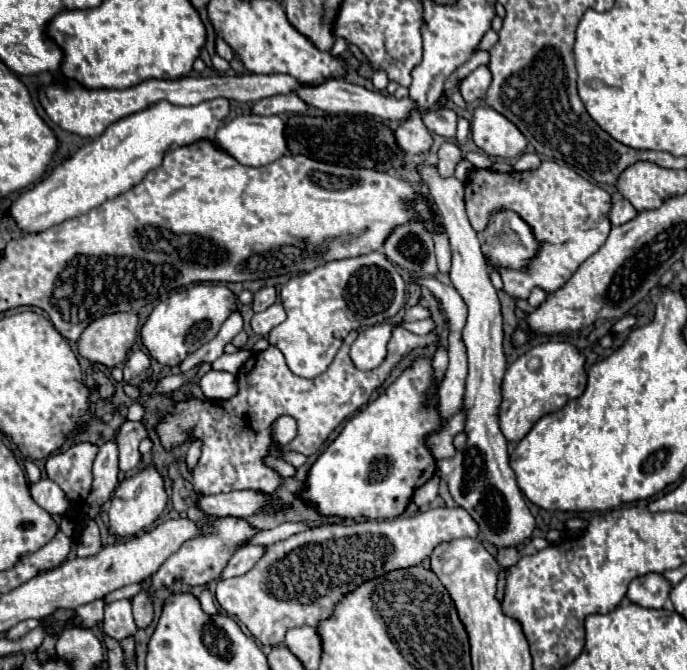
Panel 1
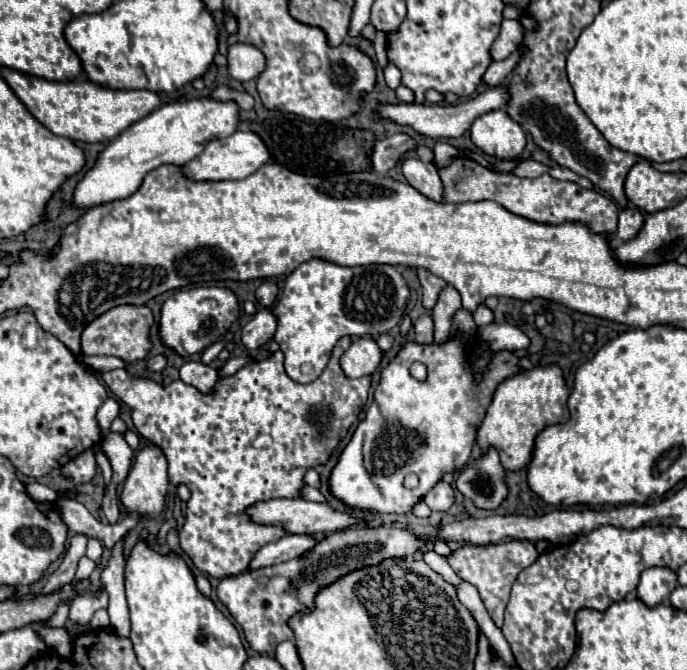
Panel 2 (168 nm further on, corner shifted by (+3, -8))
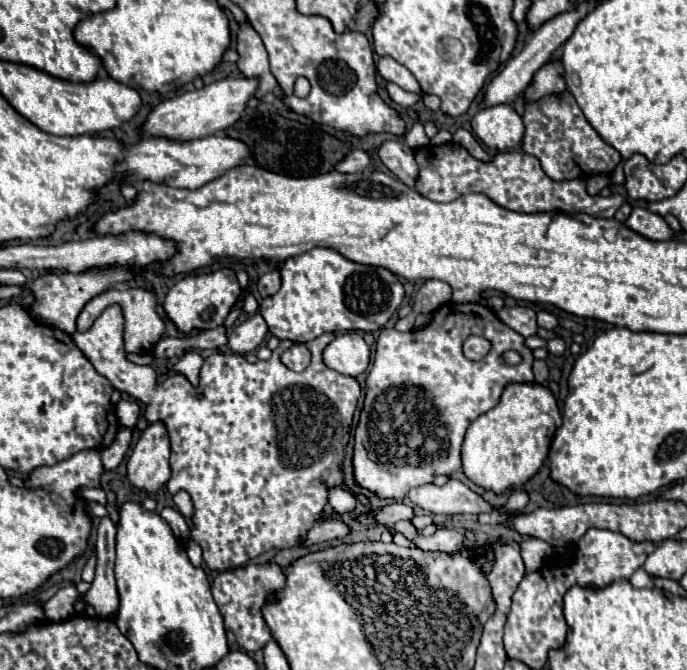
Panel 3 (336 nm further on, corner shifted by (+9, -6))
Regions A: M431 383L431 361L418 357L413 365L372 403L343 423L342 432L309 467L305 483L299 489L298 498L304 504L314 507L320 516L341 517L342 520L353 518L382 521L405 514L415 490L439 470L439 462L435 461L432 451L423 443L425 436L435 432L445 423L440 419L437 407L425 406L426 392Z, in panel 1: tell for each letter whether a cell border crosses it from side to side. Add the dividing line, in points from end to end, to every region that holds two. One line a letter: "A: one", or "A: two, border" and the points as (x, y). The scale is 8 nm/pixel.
A: one

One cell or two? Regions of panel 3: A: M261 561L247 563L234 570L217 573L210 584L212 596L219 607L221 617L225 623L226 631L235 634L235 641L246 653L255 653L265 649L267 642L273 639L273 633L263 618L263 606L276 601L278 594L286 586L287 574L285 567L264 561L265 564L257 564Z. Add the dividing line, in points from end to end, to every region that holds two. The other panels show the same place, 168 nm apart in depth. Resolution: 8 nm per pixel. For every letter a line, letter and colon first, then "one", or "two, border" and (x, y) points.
A: one

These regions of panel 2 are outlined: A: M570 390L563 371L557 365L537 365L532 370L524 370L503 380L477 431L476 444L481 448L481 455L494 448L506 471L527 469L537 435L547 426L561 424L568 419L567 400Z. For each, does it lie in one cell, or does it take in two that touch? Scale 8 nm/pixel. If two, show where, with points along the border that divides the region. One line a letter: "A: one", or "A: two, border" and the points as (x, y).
A: one

